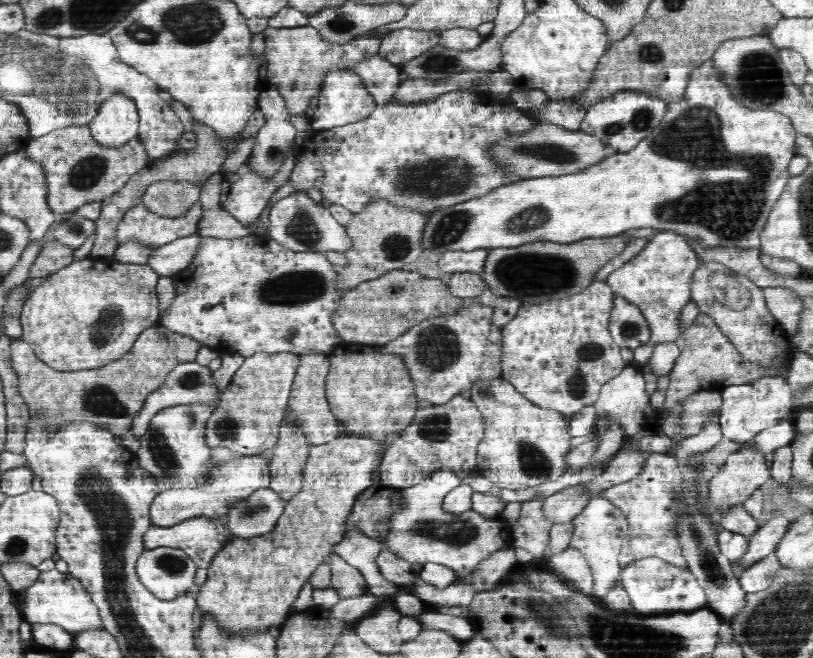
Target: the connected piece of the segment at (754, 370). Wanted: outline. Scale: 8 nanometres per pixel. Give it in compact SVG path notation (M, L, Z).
M700 313L698 318L686 328L682 338L682 352L676 359L674 368L669 374L669 385L666 390L666 400L660 409L661 420L664 420L668 411L677 404L682 403L690 394L700 391L720 393L727 386L735 383L744 384L762 380L764 377L784 378L790 370L791 359L774 359L770 364L752 363L740 354L730 339L716 325L711 315Z

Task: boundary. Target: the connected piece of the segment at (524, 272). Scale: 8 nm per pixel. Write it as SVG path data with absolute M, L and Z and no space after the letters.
M620 234L612 237L586 238L570 244L538 241L518 247L489 249L482 278L499 297L515 298L518 301L563 299L595 281L596 272L621 253L630 237Z

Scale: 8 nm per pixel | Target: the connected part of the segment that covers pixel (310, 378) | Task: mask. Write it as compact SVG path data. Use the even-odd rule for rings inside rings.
M307 352L306 354L299 355L299 357L301 363L293 382L284 419L294 421L302 429L302 433L304 433L308 444L326 444L341 435L336 418L334 418L325 396L326 379L330 366L328 354Z

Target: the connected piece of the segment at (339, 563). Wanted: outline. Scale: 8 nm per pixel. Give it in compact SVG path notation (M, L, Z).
M334 552L329 554L328 559L331 568L331 587L340 598L357 597L367 593L366 579L357 568Z

